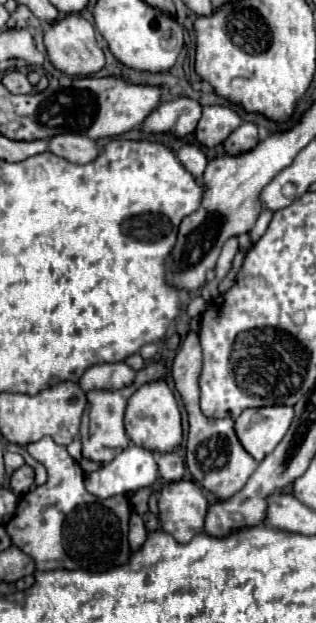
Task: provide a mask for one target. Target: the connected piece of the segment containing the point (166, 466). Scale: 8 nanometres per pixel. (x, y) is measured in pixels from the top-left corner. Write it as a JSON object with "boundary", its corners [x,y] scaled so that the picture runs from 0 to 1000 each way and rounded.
{"boundary":[[[497,726],[497,745],[503,745],[503,761],[528,774],[573,770],[585,761],[585,742],[566,726],[528,726],[528,729]]]}

